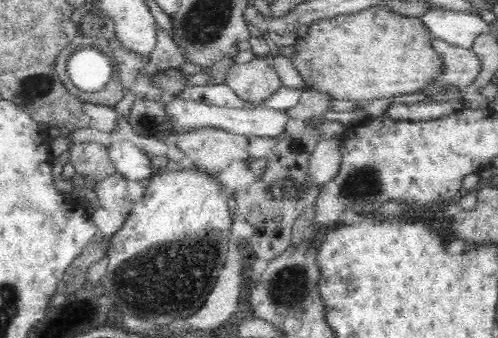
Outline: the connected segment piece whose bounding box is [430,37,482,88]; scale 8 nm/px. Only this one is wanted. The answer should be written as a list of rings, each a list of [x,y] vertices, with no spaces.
[[[434,37],[430,45],[444,61],[444,71],[438,78],[434,78],[434,82],[438,80],[443,84],[463,88],[476,80],[482,61],[473,49],[462,48]]]

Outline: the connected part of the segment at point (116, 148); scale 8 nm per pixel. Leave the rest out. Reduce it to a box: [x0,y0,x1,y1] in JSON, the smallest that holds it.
[107,141,154,185]

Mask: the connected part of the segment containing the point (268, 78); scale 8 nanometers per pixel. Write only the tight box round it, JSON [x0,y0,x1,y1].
[225,56,282,108]

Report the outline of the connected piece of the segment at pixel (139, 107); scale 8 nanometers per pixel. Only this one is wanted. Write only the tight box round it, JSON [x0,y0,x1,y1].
[129,98,176,144]

